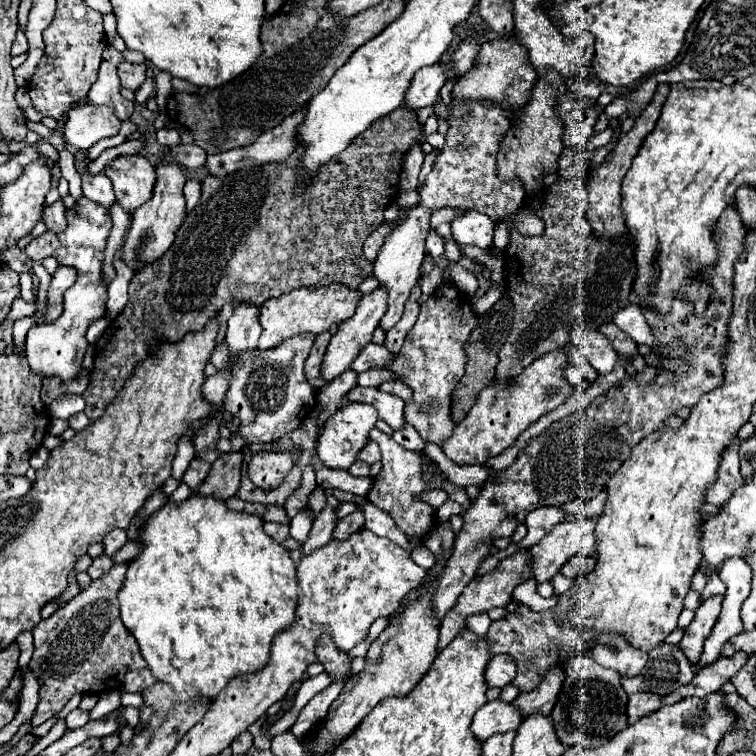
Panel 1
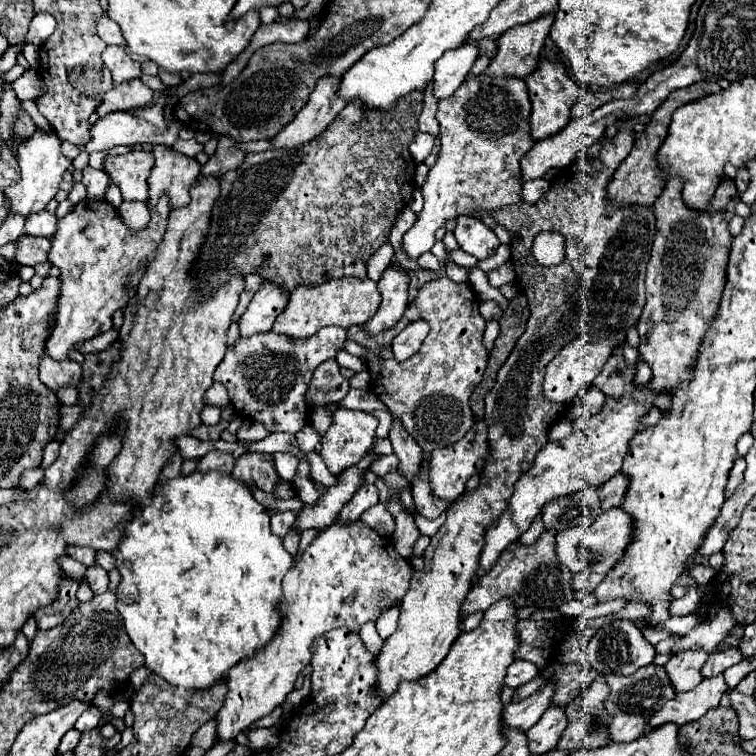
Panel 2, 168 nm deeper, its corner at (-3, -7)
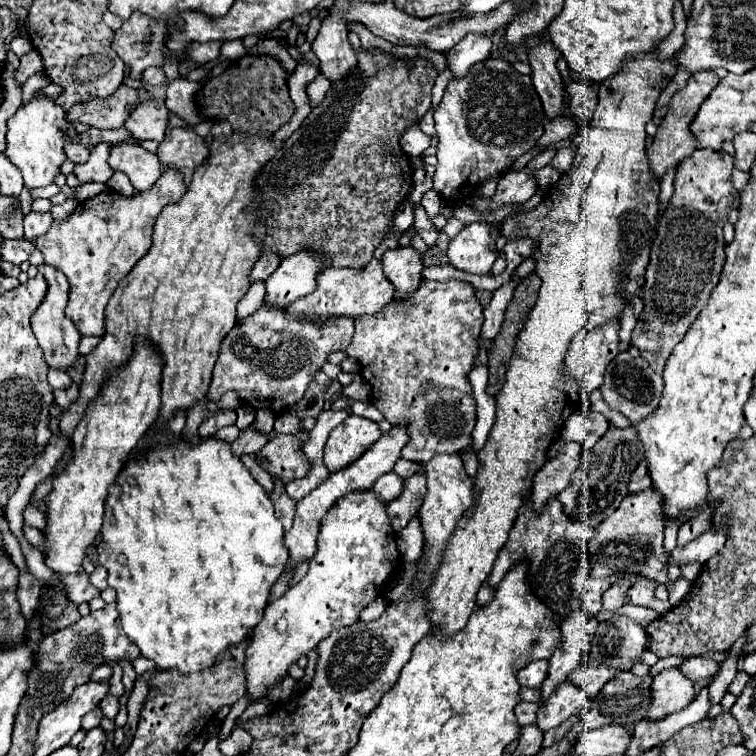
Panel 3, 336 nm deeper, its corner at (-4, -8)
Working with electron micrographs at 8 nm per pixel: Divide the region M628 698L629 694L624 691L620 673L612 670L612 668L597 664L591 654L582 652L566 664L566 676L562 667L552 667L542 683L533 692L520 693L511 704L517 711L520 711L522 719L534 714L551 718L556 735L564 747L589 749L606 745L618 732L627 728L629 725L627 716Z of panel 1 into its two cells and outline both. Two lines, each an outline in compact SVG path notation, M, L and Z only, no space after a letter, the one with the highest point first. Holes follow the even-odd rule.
M582 652L566 664L566 676L549 718L564 747L597 748L606 745L629 725L628 698L620 673L597 664L591 654Z
M552 667L533 692L520 693L511 704L520 711L522 719L534 714L550 717L564 679L565 673L562 667Z

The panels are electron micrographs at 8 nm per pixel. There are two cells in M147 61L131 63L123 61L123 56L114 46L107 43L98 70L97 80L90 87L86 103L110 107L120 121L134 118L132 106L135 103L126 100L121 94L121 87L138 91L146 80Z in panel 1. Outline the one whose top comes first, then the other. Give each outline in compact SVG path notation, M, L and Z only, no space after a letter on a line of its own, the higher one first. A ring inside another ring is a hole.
M107 43L98 70L97 80L90 87L86 103L90 105L104 105L110 107L120 121L134 118L132 106L135 103L126 100L120 94L120 80L117 75L117 67L123 62L123 56L114 46Z
M147 61L141 63L121 62L117 67L117 75L121 87L138 91L147 78L146 70L148 66Z

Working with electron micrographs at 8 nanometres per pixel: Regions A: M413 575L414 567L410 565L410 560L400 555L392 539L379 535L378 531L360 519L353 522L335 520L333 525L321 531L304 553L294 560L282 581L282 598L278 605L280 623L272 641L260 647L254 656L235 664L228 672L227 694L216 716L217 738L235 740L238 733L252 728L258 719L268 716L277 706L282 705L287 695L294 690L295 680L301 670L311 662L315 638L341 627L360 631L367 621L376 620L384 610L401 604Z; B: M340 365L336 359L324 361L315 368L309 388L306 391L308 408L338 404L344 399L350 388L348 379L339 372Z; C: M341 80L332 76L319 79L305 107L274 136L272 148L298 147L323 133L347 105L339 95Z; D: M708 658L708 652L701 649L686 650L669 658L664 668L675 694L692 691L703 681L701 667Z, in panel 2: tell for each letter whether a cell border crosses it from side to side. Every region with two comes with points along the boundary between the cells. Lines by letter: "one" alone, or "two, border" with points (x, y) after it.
A: one
B: one
C: one
D: one

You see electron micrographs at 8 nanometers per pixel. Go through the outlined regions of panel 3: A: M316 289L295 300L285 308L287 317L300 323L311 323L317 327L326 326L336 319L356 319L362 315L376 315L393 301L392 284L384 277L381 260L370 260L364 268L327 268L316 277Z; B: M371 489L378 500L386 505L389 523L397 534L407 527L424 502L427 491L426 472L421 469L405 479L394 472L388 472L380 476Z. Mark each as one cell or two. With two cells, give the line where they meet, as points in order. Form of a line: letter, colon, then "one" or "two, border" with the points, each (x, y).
A: one
B: two, border (404, 479), (401, 492), (386, 505)

